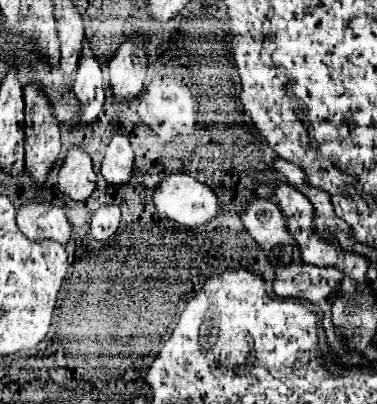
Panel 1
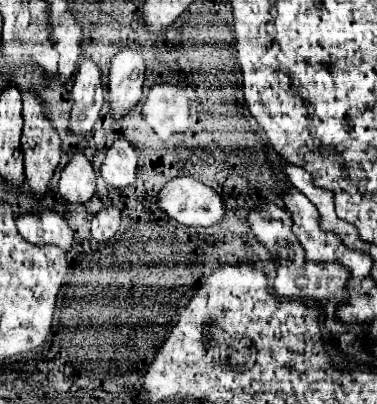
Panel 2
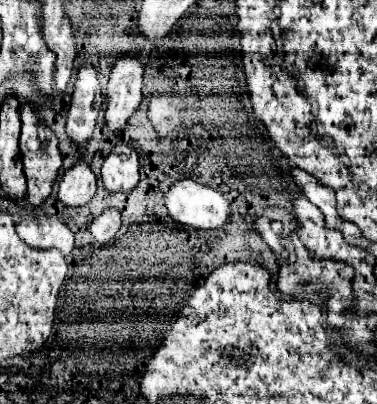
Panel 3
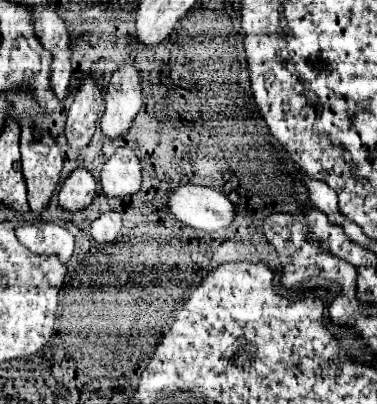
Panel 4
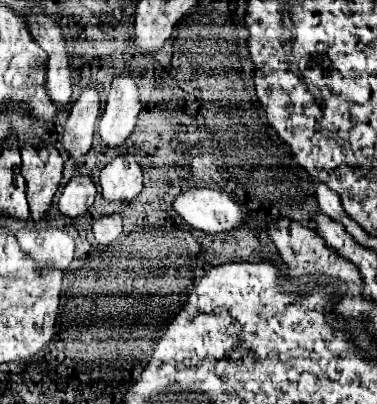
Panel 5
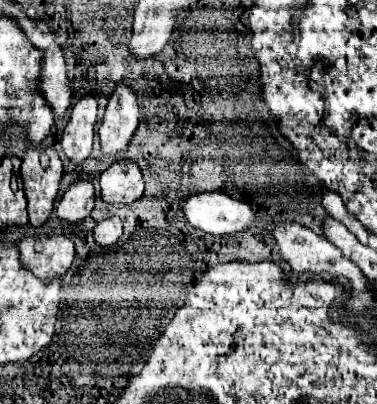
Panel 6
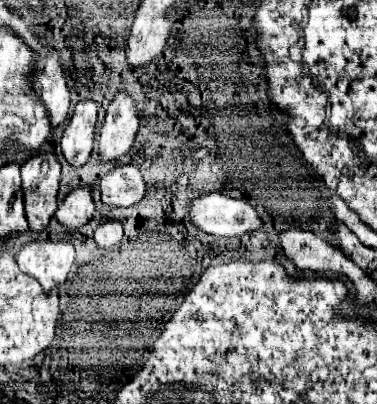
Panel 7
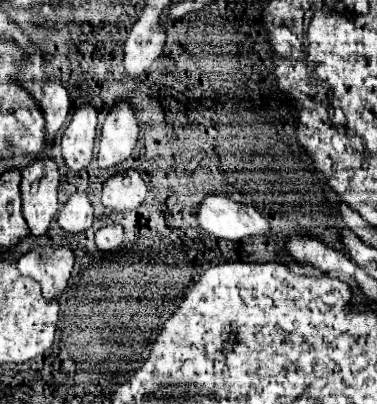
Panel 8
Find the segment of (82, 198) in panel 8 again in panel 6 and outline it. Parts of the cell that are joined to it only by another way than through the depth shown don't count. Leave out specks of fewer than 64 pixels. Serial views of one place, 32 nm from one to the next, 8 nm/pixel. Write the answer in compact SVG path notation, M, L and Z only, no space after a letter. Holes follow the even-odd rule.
M76 180L62 194L56 212L58 218L68 224L80 224L86 216L90 216L94 208L94 186L88 180Z

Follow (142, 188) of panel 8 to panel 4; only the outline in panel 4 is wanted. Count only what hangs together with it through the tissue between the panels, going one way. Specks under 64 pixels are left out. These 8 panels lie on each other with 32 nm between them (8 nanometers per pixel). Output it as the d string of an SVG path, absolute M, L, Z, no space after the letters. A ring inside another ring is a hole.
M120 146L114 152L114 156L110 156L104 162L104 168L100 172L100 182L102 190L108 196L130 196L138 192L142 176L136 154L130 148Z

